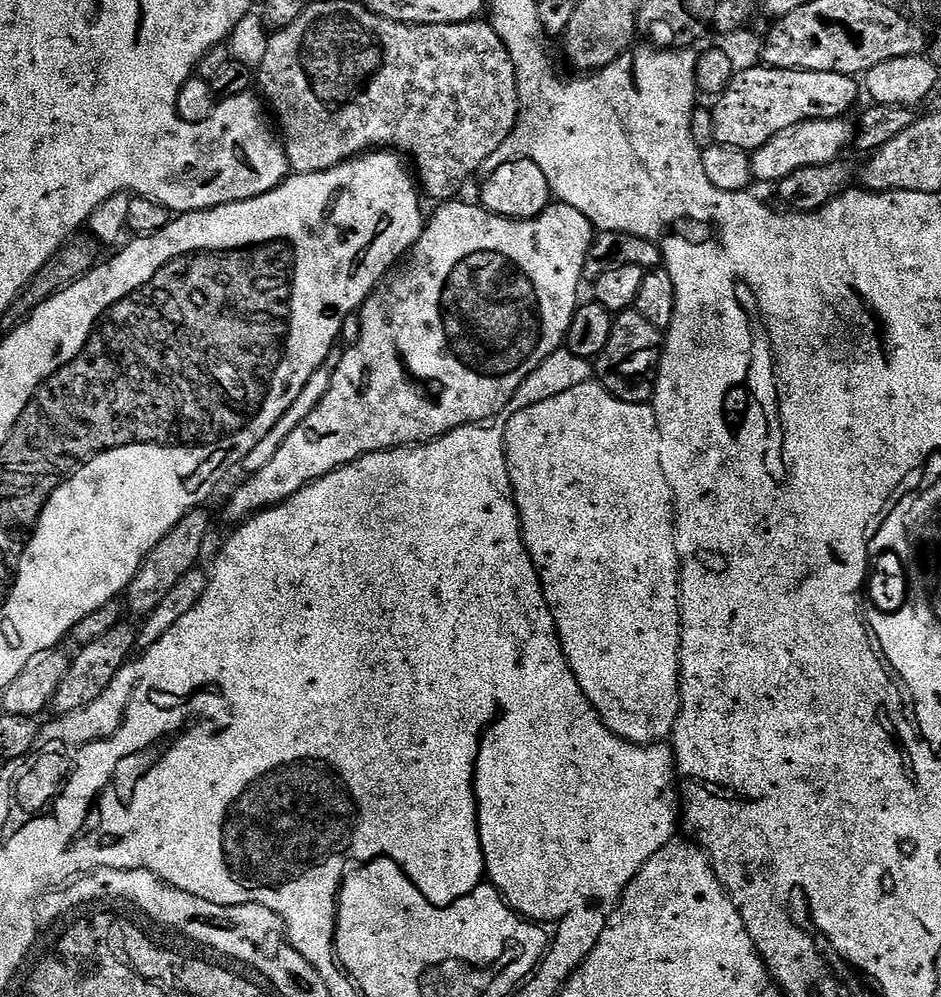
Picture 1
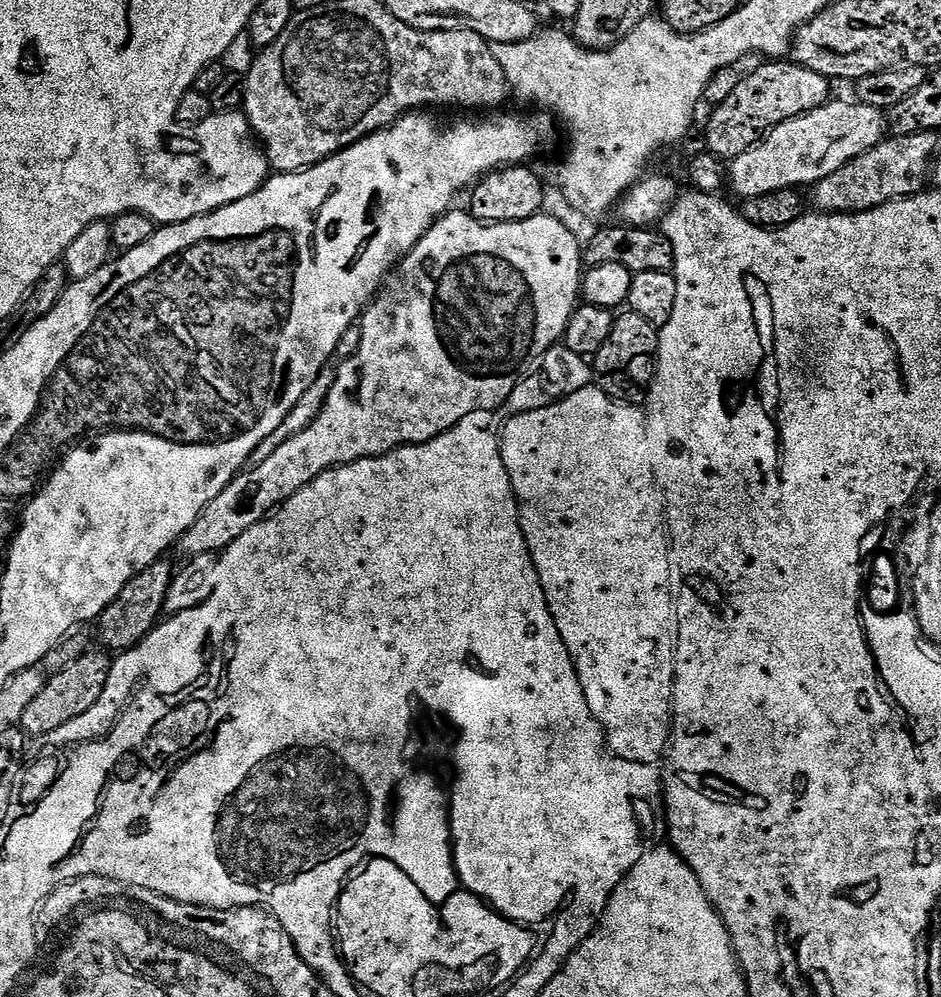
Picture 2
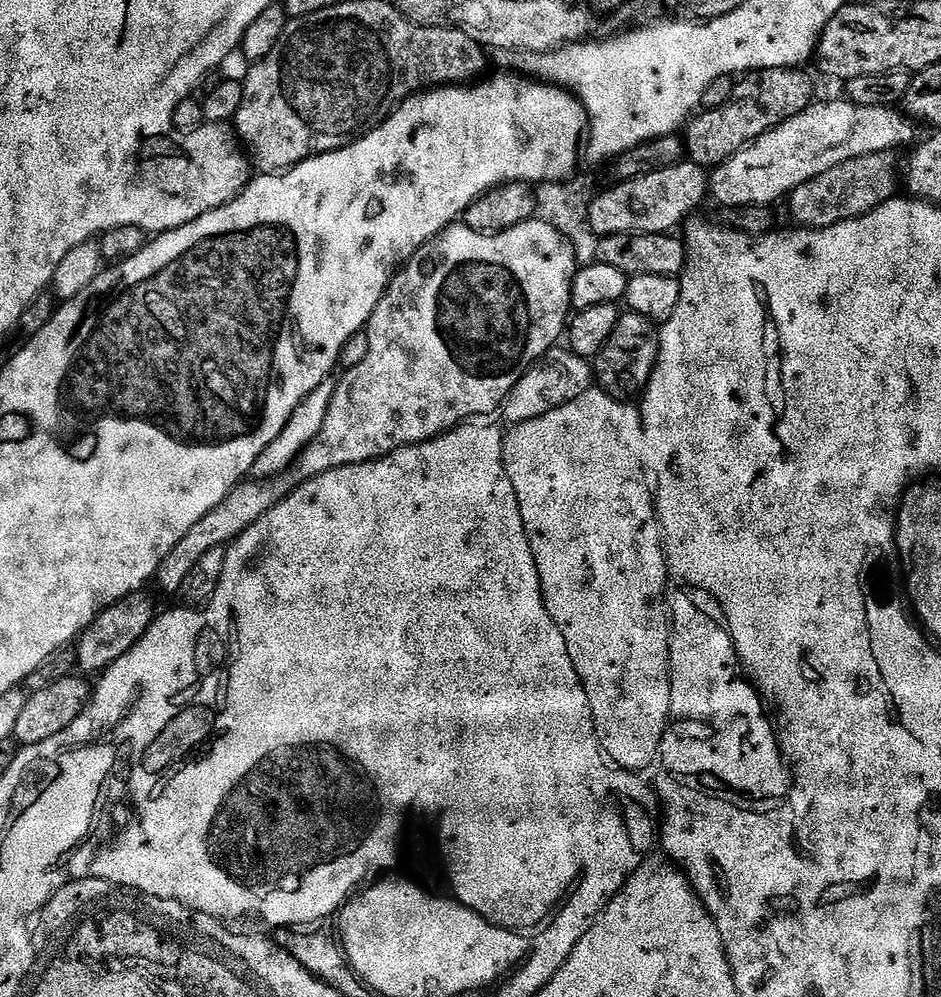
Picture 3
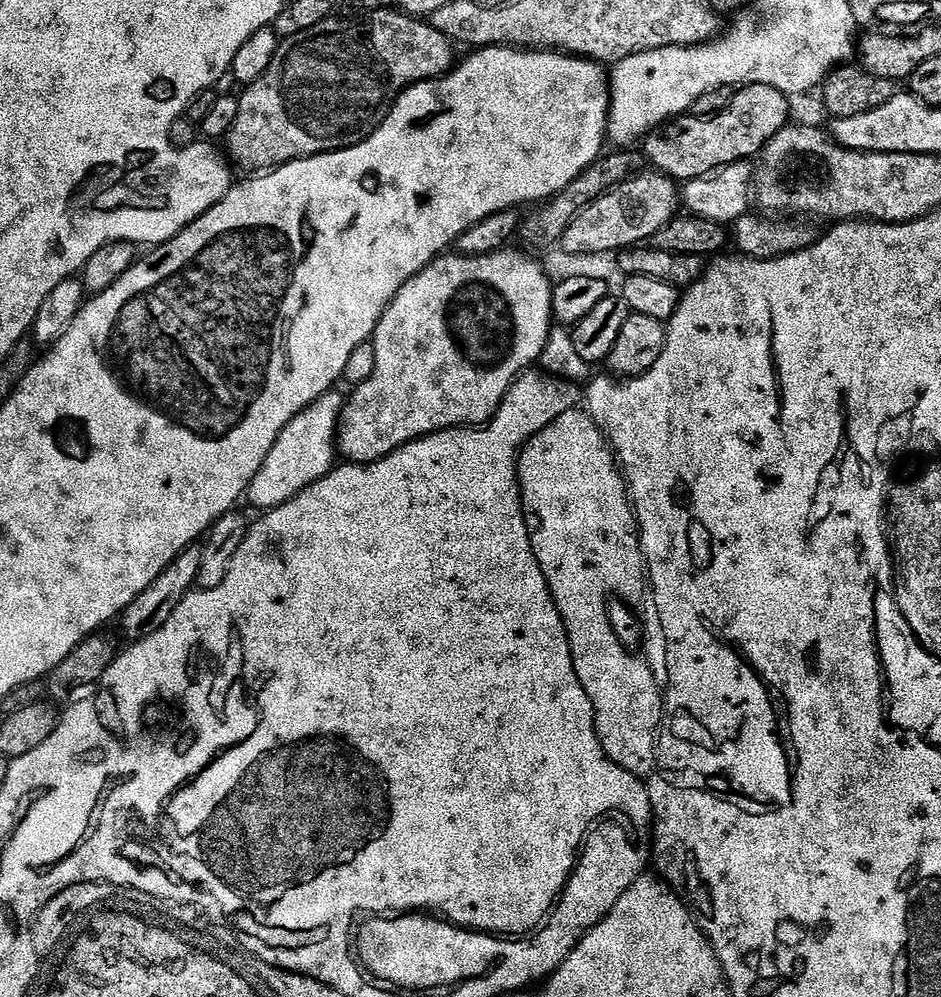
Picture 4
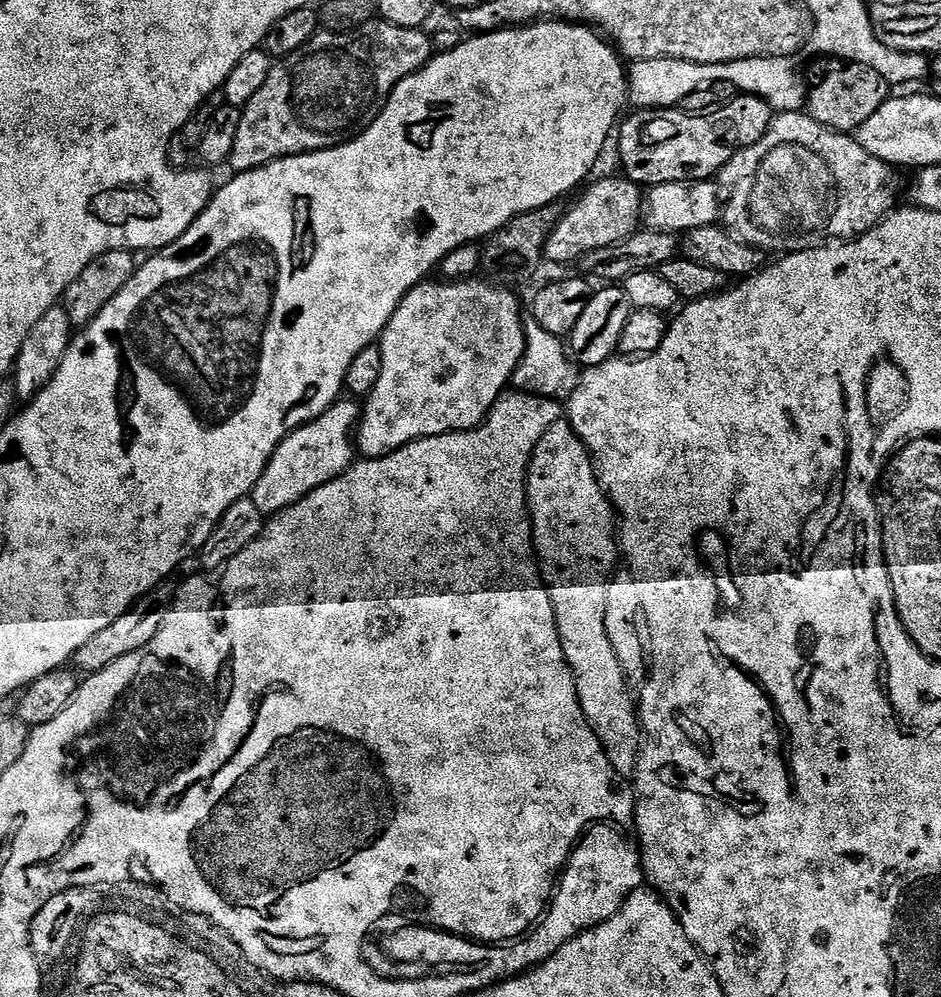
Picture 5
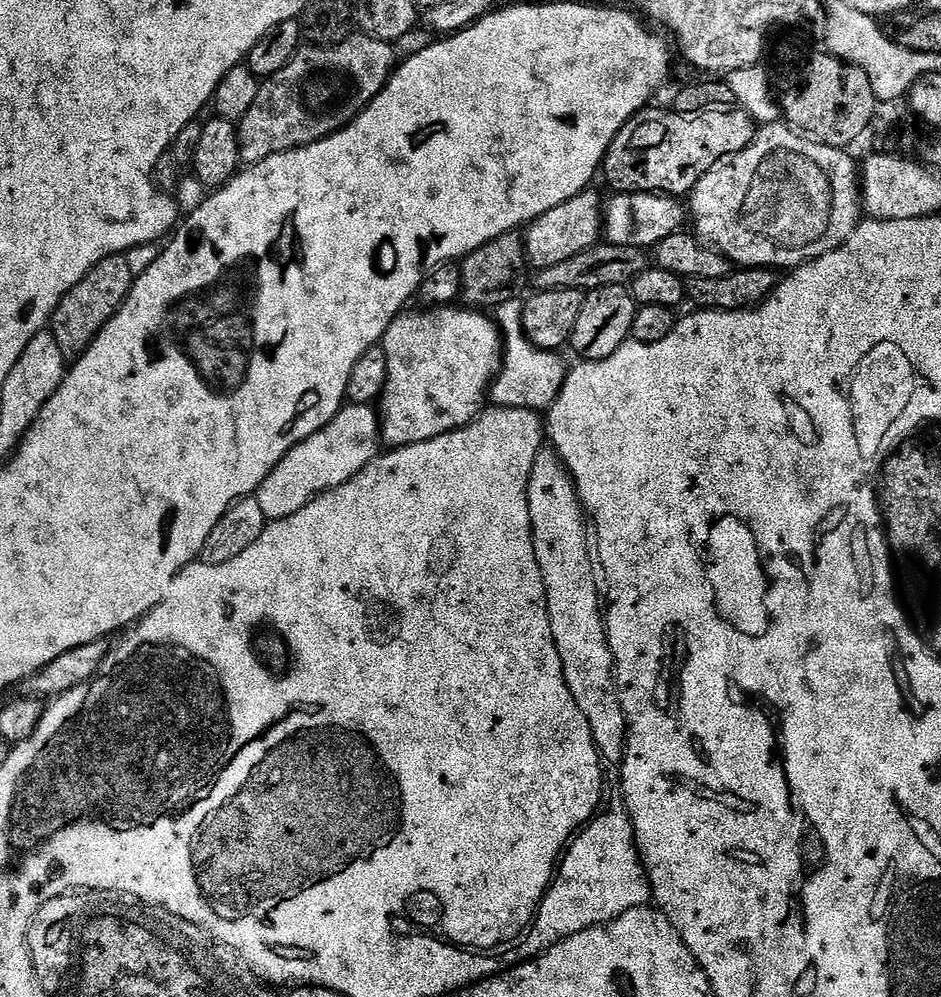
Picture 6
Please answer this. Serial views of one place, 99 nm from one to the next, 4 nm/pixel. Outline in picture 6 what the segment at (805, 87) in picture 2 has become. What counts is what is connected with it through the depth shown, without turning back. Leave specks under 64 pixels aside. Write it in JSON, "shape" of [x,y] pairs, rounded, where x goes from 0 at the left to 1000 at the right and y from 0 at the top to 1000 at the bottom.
{"shape":[[[690,106],[661,126],[642,155],[640,177],[646,180],[651,194],[699,193],[719,199],[734,191],[755,170],[789,151],[802,140],[806,125],[790,110],[721,113],[709,108]]]}

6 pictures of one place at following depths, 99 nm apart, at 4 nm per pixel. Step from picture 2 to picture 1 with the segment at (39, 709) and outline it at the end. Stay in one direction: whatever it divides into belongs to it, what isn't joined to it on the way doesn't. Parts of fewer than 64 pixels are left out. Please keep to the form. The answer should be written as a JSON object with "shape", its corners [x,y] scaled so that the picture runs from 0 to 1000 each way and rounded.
{"shape":[[[129,624],[114,632],[113,636],[108,636],[106,640],[88,647],[84,651],[85,655],[77,658],[77,667],[70,672],[55,701],[54,713],[60,713],[61,719],[73,718],[75,714],[85,714],[91,708],[96,708],[96,704],[103,702],[108,695],[114,693],[117,684],[121,684],[121,680],[146,653],[146,637],[143,629],[139,630],[135,624]]]}

